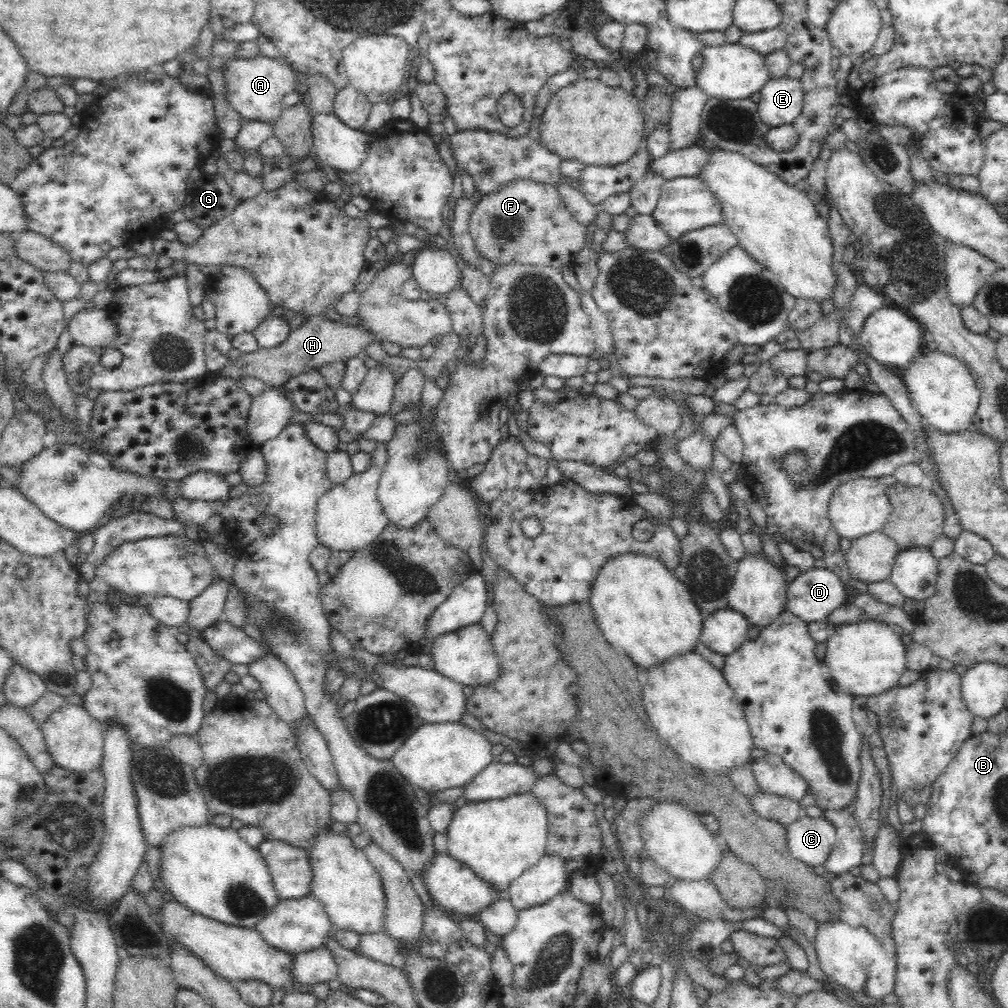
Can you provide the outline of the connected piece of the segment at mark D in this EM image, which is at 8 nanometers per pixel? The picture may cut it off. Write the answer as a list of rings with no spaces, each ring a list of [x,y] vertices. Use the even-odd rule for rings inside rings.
[[[825,568],[801,571],[801,574],[790,580],[788,584],[785,610],[807,623],[827,621],[828,616],[846,602],[842,583],[836,574]]]

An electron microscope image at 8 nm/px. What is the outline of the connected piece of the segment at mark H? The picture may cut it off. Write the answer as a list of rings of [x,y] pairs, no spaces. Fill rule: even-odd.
[[[309,317],[297,330],[289,333],[287,340],[281,346],[244,354],[238,362],[230,361],[218,374],[235,380],[240,380],[242,376],[254,376],[262,380],[267,387],[280,387],[290,382],[291,378],[297,378],[303,373],[316,373],[322,366],[362,357],[366,348],[380,343],[381,340],[366,328],[344,326],[330,322],[326,317]]]

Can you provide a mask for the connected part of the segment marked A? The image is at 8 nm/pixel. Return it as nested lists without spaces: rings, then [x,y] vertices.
[[[258,55],[254,58],[230,58],[223,67],[224,82],[226,83],[226,97],[232,103],[232,107],[240,116],[248,120],[266,120],[273,124],[275,118],[280,114],[283,109],[281,101],[284,96],[290,92],[295,91],[294,81],[296,72],[292,67],[279,58],[272,58],[264,55]]]

